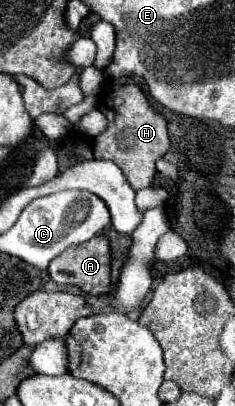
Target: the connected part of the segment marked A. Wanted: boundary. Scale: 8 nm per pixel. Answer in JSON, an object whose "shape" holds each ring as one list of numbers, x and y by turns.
{"shape":[[95,236,81,246,65,250,49,266,57,284,77,286,87,294,101,296,111,290,111,250,105,236]]}

